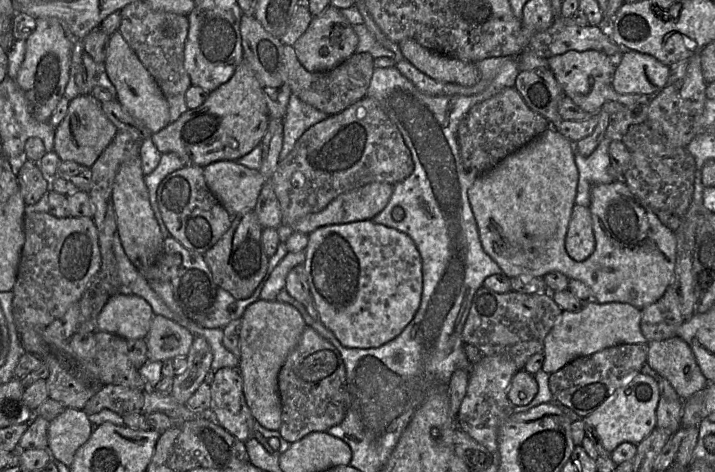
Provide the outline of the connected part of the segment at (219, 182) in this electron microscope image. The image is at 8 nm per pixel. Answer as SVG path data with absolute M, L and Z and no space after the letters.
M218 161L204 168L205 182L231 217L254 210L265 178L260 171L250 169L236 161Z

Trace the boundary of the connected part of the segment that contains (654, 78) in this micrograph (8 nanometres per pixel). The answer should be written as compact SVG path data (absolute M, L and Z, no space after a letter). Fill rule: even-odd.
M623 49L616 61L612 86L619 94L655 96L668 85L670 66L651 55Z

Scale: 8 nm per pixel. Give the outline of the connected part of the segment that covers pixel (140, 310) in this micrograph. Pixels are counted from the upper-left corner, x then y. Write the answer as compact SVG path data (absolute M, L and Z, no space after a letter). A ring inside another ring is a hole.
M135 295L110 296L97 319L97 331L112 333L127 340L145 339L153 319L152 307Z

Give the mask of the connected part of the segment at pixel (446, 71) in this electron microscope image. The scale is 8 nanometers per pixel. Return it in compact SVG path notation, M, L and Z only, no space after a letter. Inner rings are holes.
M405 39L398 45L405 60L437 81L473 86L480 80L475 63L429 50L412 39Z

